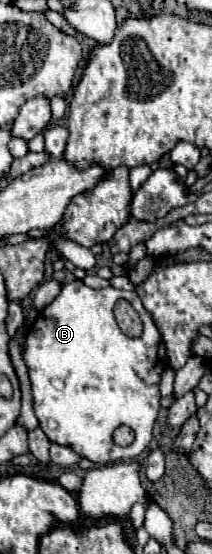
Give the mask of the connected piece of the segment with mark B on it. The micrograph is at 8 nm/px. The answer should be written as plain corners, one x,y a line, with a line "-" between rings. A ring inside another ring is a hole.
82,280
62,284
60,294
46,308
40,310
36,322
30,326
24,340
22,358
28,366
28,374
32,382
34,412
42,432
48,436
50,442
68,446
74,452
78,452
82,458
88,458
94,464
102,464
102,466
108,462
132,460
148,448
152,440
152,428
160,412
158,382
162,372
168,368
168,356
166,356
166,346
162,344
160,332
150,312
146,312
144,304
140,302
134,290
132,292
116,290
112,286
94,290
86,286
-
120,298
126,298
138,310
140,320
144,324
142,336
130,338
122,334
122,330
118,328
112,310
-
120,424
130,426
136,434
136,440
126,448
114,444
112,440
112,434

